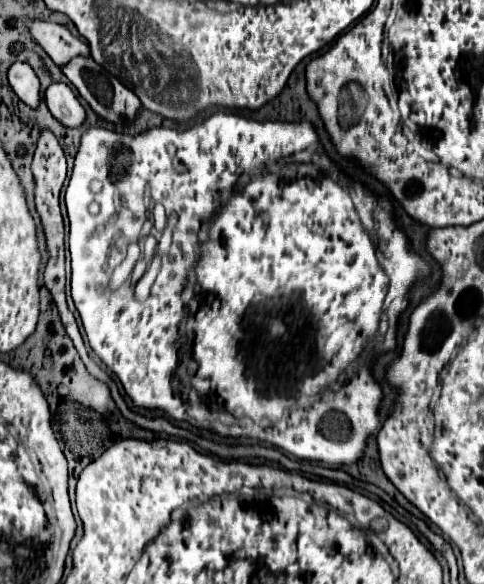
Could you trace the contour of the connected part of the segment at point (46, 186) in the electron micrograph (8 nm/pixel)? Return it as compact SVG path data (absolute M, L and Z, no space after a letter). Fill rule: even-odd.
M42 129L40 131L40 137L38 137L38 145L36 145L36 153L34 153L34 161L32 161L32 173L34 173L34 179L36 179L36 209L40 211L40 217L42 217L42 225L44 225L44 233L46 233L46 241L48 241L48 253L50 253L50 261L46 265L46 271L44 271L44 283L46 287L50 289L50 293L54 295L54 301L56 301L56 307L60 311L60 317L62 317L62 323L66 327L66 333L68 337L74 341L74 347L80 353L80 359L82 363L86 365L88 373L100 381L104 381L110 391L112 391L112 397L116 401L116 407L120 409L120 413L128 419L128 421L134 421L136 425L148 425L150 423L150 429L156 431L156 433L168 433L168 435L178 435L178 429L168 421L168 419L146 419L142 415L136 415L136 413L130 413L126 401L122 399L120 391L118 391L118 385L114 383L114 379L110 375L106 375L86 353L86 346L80 334L78 324L72 311L68 309L66 305L66 295L64 295L64 225L62 225L62 213L60 213L60 205L58 205L58 195L60 195L60 189L64 185L64 179L66 179L66 157L64 157L64 151L56 139L56 135L48 129Z

